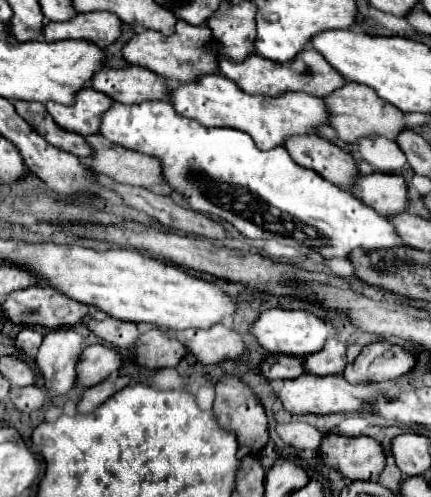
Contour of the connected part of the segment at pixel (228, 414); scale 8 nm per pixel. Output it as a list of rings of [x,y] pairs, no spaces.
[[[224,375],[216,383],[214,413],[218,415],[218,421],[224,429],[230,429],[236,433],[236,437],[240,439],[240,445],[250,445],[254,451],[258,451],[268,441],[268,417],[266,417],[266,409],[260,403],[260,399],[252,391],[246,391],[246,389],[248,385],[242,383],[238,377]]]

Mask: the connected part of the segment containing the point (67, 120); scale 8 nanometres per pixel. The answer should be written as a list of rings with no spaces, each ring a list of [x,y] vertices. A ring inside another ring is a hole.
[[[84,87],[76,93],[72,105],[48,101],[46,111],[66,131],[74,131],[82,137],[98,133],[98,121],[102,113],[112,105],[112,99],[92,87]]]

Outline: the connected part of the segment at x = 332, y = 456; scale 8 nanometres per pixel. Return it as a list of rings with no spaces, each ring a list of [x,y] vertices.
[[[328,433],[320,443],[324,461],[350,481],[378,479],[386,465],[384,447],[374,437],[344,437]]]

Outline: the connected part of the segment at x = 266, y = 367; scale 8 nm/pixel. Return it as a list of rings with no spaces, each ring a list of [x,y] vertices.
[[[272,355],[264,361],[262,373],[274,381],[274,379],[296,379],[306,373],[304,369],[304,357],[294,355]]]

